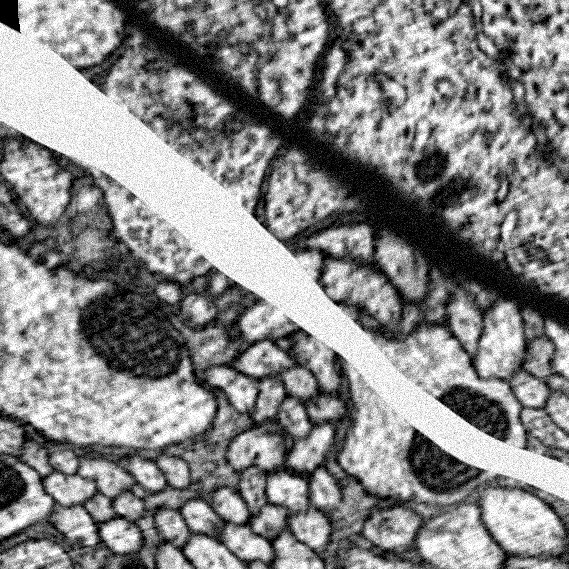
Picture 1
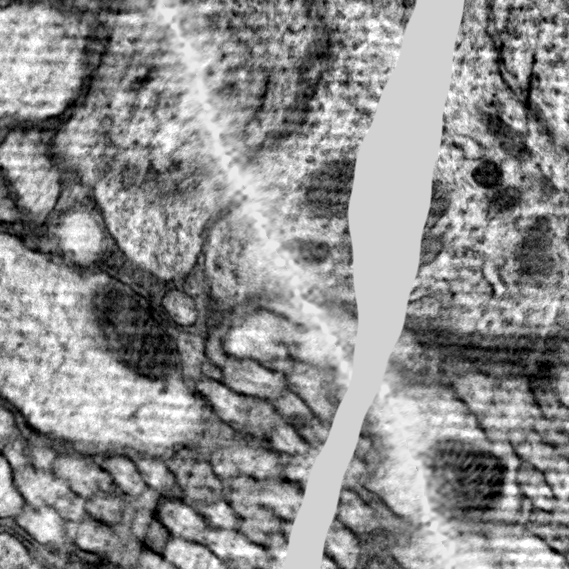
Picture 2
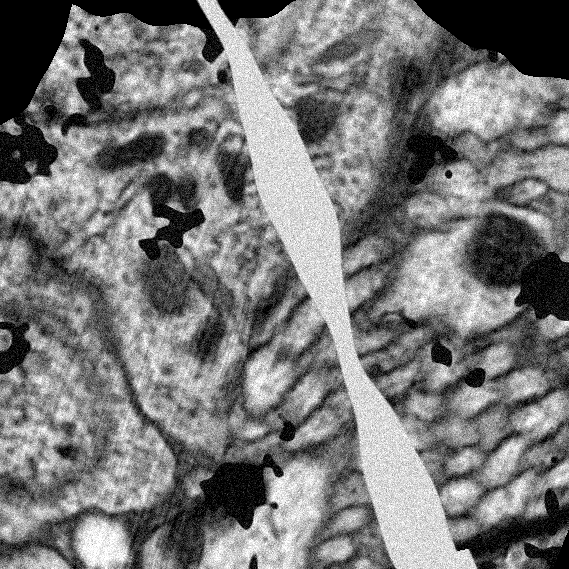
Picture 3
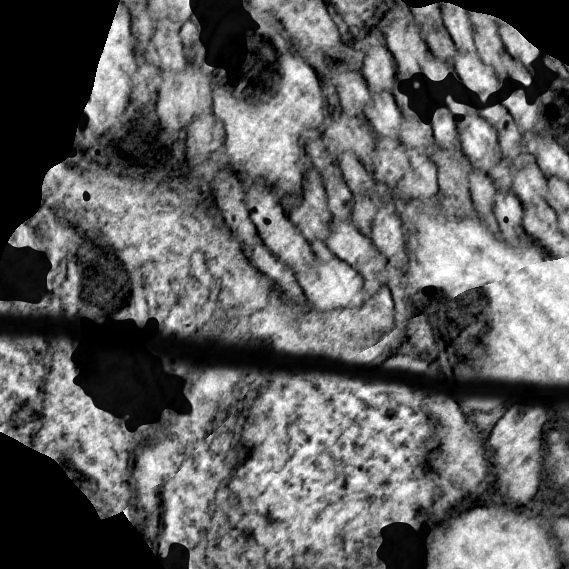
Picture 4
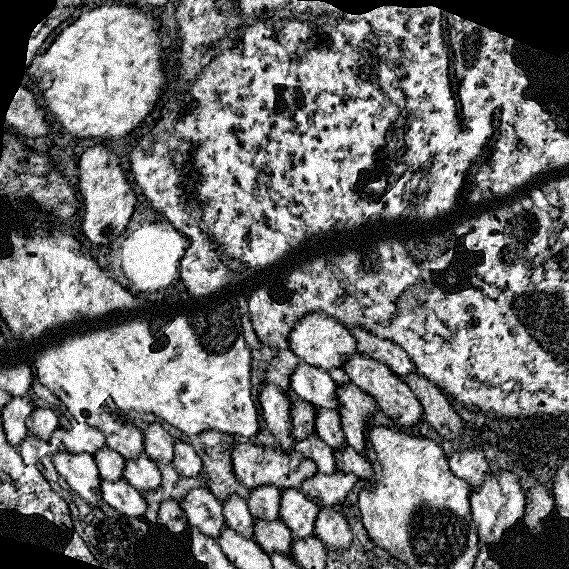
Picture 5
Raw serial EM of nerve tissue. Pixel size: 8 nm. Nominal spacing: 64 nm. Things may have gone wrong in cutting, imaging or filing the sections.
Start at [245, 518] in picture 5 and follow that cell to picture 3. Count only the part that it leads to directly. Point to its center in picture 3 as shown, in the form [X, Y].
[464, 462]

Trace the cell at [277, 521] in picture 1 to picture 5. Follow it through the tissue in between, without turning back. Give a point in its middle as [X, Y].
[275, 536]

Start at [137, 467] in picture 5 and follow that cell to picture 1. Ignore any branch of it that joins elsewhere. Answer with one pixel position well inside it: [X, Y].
[128, 506]

